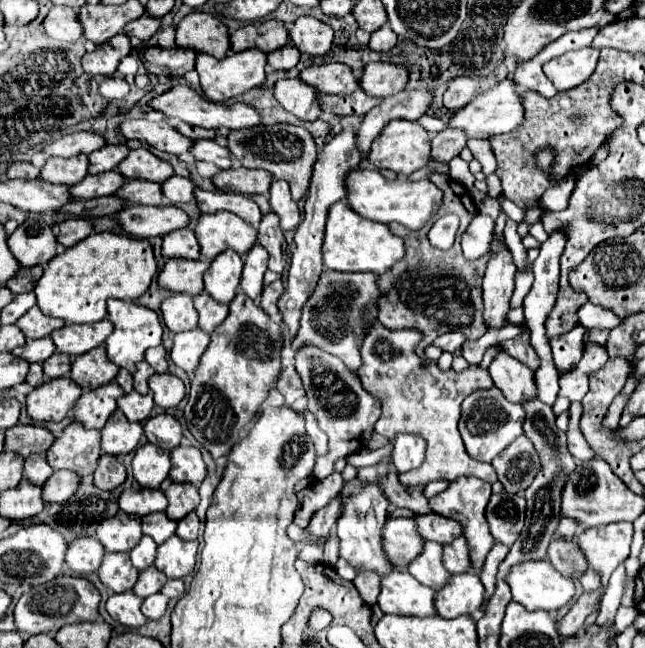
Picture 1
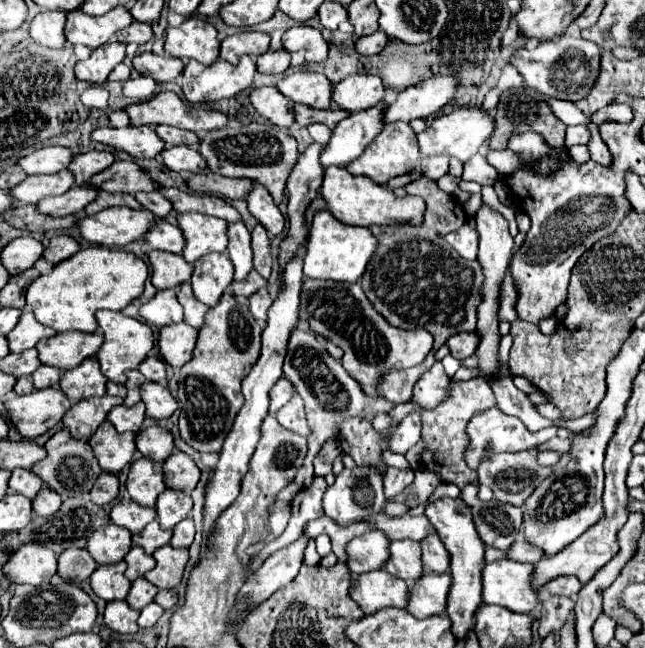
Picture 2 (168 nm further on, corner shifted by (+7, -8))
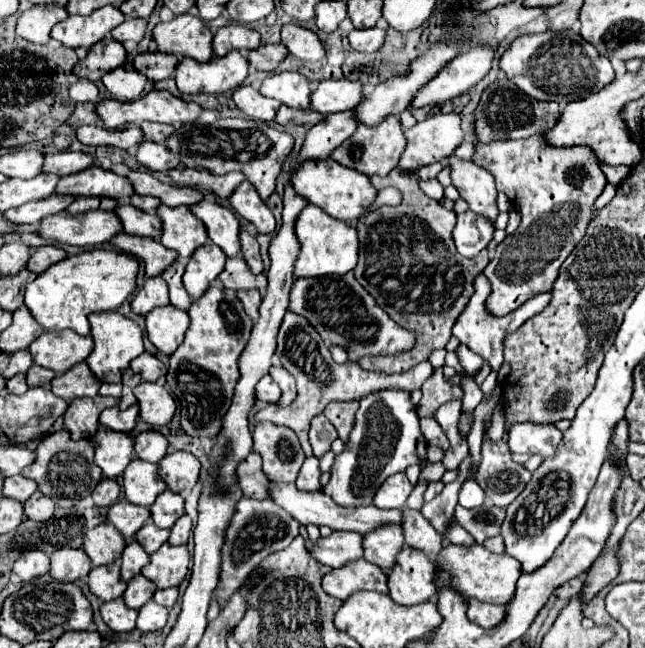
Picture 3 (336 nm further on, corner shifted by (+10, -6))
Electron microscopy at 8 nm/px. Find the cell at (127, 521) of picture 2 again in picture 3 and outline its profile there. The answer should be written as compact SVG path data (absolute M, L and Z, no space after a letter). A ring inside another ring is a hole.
M118 501L108 509L108 523L112 523L124 539L130 539L150 517L150 511L146 507L132 505L128 501Z

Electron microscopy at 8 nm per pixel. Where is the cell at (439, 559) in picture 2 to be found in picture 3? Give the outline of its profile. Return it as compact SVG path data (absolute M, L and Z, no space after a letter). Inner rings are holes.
M404 507L402 513L404 513L404 525L402 525L404 543L412 549L424 551L430 559L434 559L436 553L440 553L442 549L442 535L436 529L432 529L428 519L420 511Z

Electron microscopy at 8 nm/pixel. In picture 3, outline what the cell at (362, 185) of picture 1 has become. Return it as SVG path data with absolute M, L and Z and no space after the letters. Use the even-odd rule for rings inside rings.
M330 157L326 161L302 161L298 169L292 173L290 183L298 195L302 195L308 203L318 205L330 217L340 221L356 221L376 199L376 189L370 179L362 173L356 173Z

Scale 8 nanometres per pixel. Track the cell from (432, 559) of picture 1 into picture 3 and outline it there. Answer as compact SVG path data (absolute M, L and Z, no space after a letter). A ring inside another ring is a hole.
M380 525L376 533L364 535L364 559L386 571L396 563L400 545L404 545L400 525Z

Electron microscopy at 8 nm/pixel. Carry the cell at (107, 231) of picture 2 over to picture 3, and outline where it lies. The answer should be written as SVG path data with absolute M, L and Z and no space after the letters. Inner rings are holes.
M96 209L80 215L70 215L64 211L52 217L44 217L44 221L38 223L38 233L40 237L60 245L92 247L106 243L114 235L122 233L122 227L112 211Z

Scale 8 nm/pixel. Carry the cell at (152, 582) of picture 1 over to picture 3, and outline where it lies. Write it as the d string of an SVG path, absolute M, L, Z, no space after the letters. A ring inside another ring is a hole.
M136 575L132 577L132 581L128 581L128 589L124 591L124 601L128 607L140 609L144 603L152 599L154 591L156 591L156 585L150 579L146 579L144 575Z

